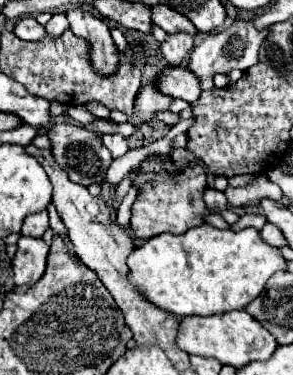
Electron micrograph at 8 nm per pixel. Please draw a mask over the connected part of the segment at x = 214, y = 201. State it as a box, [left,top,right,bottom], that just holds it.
[205,187,229,211]

